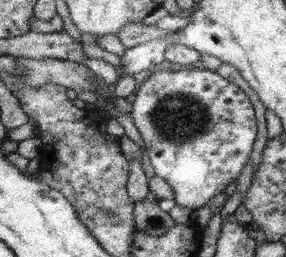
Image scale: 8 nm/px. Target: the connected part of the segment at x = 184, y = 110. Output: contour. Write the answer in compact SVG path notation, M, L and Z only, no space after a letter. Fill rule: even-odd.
M185 69L178 71L158 70L153 72L140 84L131 98L131 117L140 138L149 150L148 160L154 168L156 177L166 180L175 190L174 200L182 208L190 212L208 206L218 193L226 188L226 184L242 172L252 144L256 140L256 120L254 110L248 96L232 81L209 69Z

